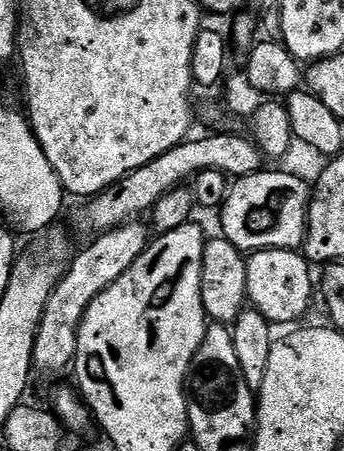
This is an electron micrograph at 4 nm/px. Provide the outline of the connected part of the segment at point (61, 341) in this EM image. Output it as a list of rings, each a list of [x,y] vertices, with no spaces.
[[[143,223],[119,225],[107,233],[100,233],[92,240],[95,241],[92,245],[85,246],[80,253],[78,250],[72,256],[67,271],[59,281],[59,286],[53,291],[39,324],[34,363],[38,372],[40,369],[43,373],[63,373],[72,368],[79,342],[81,319],[89,303],[93,303],[93,299],[97,299],[97,295],[101,295],[105,287],[117,283],[117,279],[121,279],[121,275],[125,275],[125,271],[129,271],[129,267],[133,267],[133,263],[137,263],[137,259],[147,250],[149,229],[146,224],[139,224]]]

